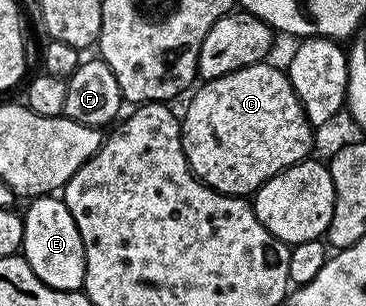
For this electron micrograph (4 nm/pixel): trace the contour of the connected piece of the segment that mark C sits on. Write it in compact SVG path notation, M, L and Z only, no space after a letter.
M262 63L260 65L252 65L251 67L243 67L234 73L223 75L219 79L211 79L196 86L197 94L189 101L189 106L185 109L185 117L180 118L181 123L181 142L183 143L183 151L187 163L191 167L191 171L195 174L204 185L210 185L216 193L226 193L232 197L248 198L257 192L257 189L263 183L267 183L267 179L271 179L275 175L279 175L287 167L297 165L301 161L306 160L310 156L309 153L313 149L313 133L314 126L310 125L307 115L303 111L303 107L299 103L299 99L295 95L295 91L289 82L289 74L284 68L276 69L270 63Z

